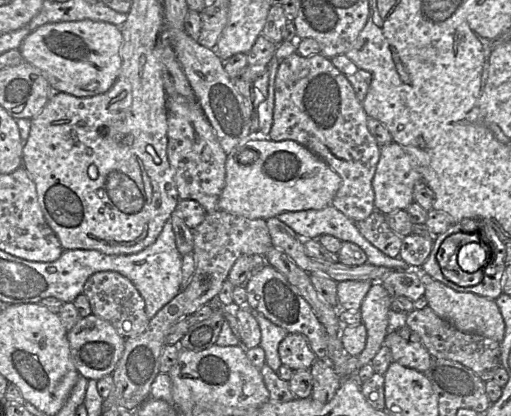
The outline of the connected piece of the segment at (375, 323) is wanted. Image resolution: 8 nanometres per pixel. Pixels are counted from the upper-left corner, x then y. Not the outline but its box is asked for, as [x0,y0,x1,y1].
[357,282,392,370]

